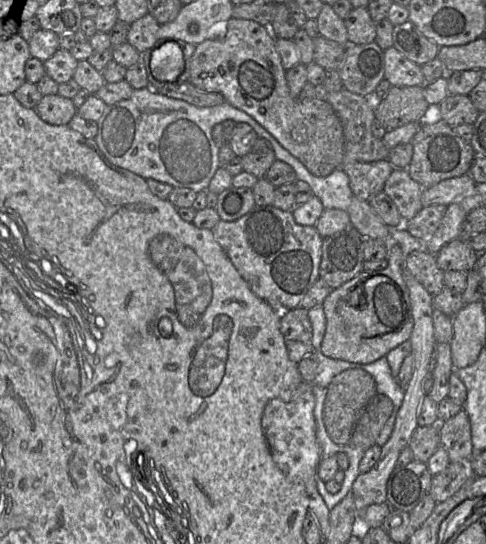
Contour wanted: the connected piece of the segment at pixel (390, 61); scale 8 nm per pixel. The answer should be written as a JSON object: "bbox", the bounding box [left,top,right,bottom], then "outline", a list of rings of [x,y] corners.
{"bbox":[384,46,423,86],"outline":[[[394,46],[384,50],[385,80],[392,86],[423,86],[421,66],[412,62]]]}

